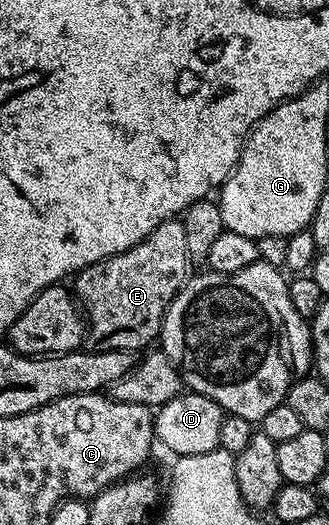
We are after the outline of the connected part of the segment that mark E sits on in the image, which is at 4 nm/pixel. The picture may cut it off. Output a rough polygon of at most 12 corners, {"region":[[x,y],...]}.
{"region":[[182,218],[74,276],[93,351],[142,352],[189,278]]}

